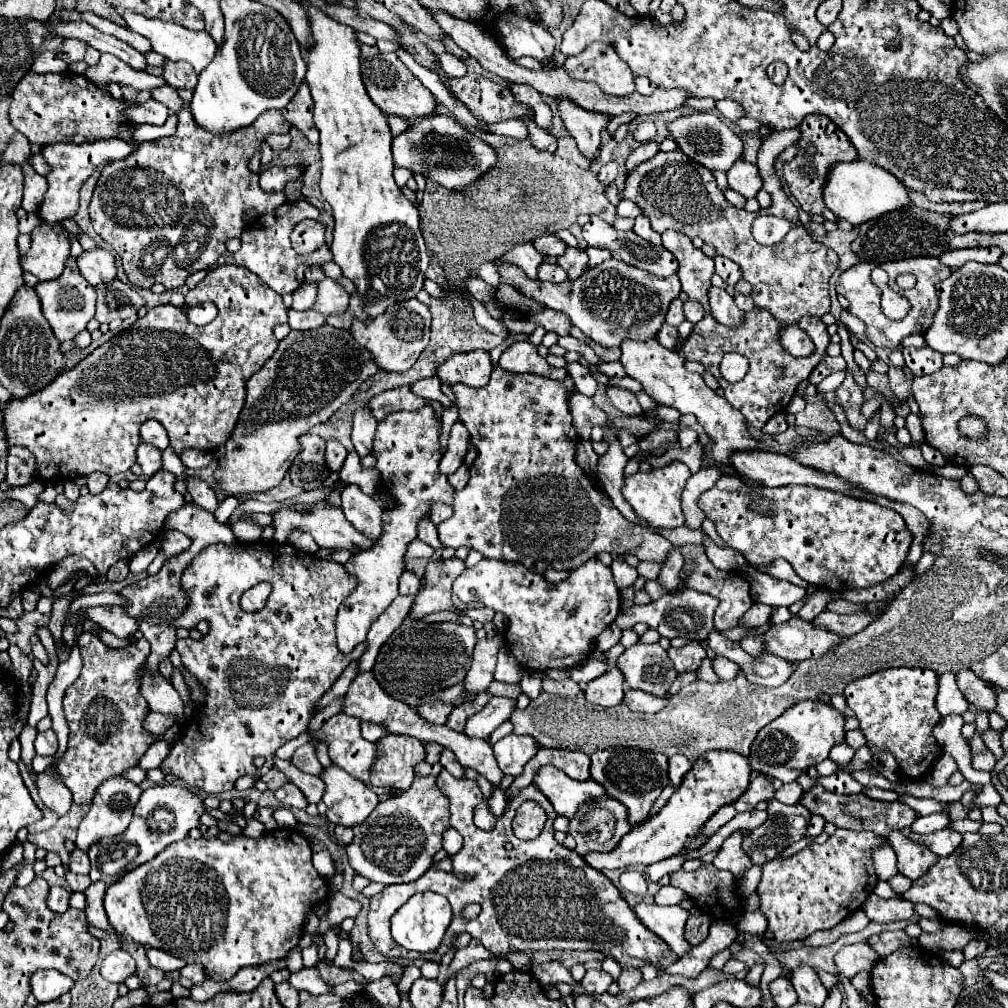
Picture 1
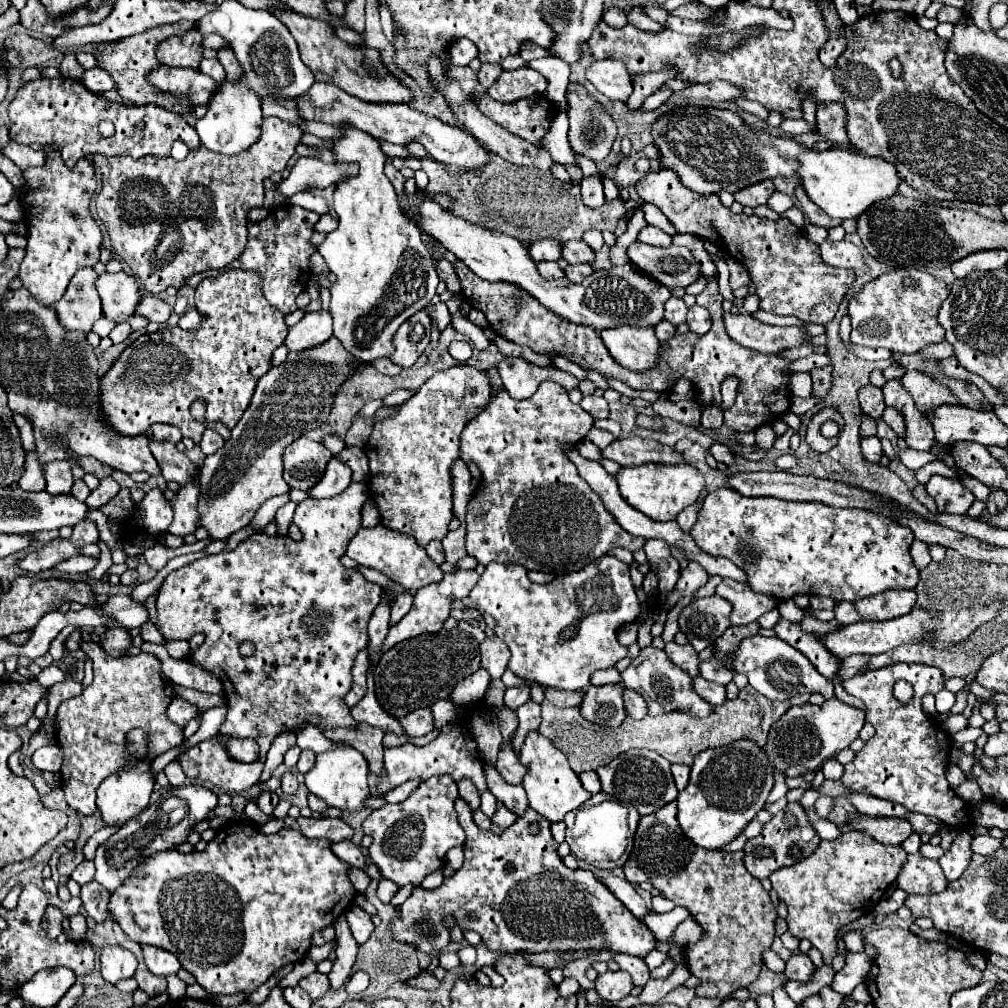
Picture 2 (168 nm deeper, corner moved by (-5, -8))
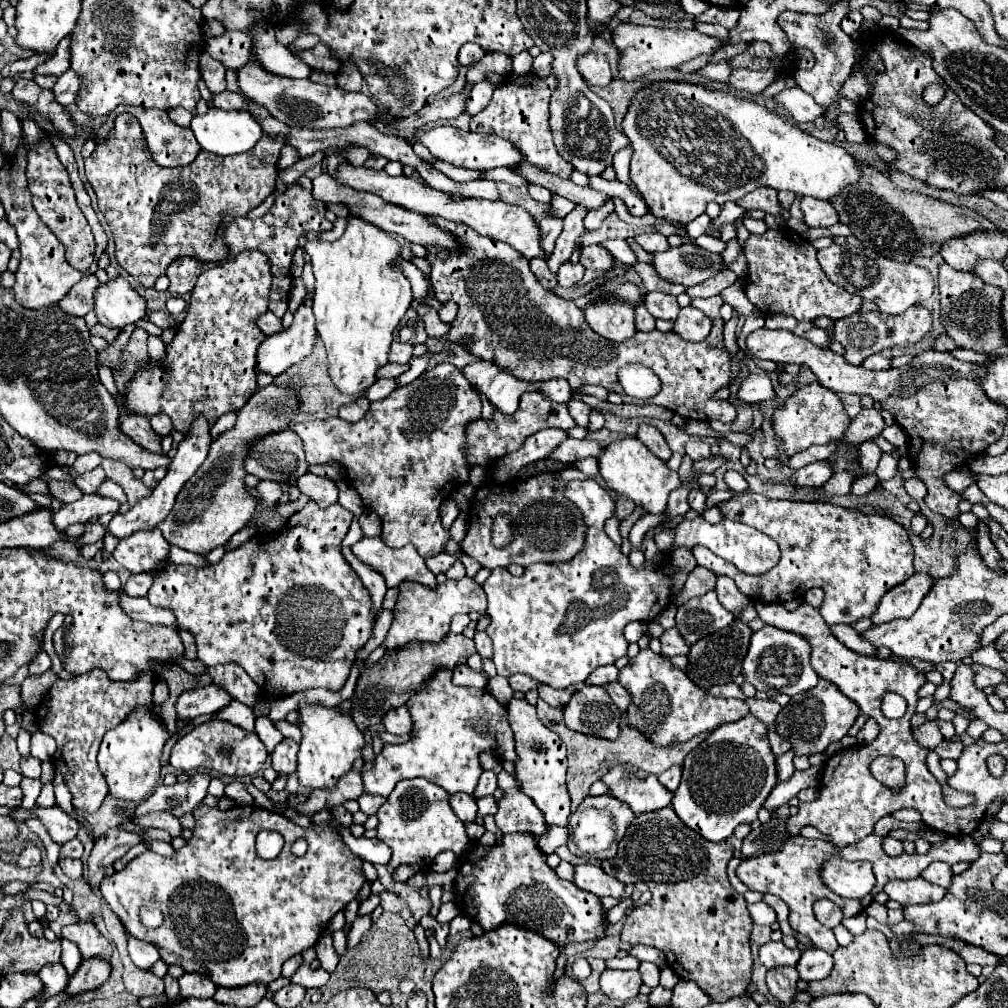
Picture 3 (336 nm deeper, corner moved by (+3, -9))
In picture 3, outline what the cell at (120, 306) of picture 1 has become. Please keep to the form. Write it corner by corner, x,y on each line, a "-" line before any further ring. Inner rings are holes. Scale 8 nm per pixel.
152,312
152,314
148,316
148,320
150,320
152,324
156,324
156,326
160,326
162,330
166,330
166,328
178,330
178,328
180,328
180,322
178,322
172,314
168,314
168,312

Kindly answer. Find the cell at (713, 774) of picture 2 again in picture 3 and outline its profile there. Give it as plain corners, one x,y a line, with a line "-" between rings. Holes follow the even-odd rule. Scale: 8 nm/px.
748,714
738,722
724,724
698,744
684,760
684,772
672,806
680,820
712,842
732,836
740,824
758,820
758,810
778,782
776,756
768,742
768,726

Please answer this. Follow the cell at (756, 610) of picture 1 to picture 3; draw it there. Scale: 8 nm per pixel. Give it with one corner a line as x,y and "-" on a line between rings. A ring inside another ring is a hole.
734,620
728,628
714,632
714,634
708,634
702,640
698,640
696,644
692,644
690,654
688,654
688,668
686,668
688,678
704,690
708,690
716,684
732,682
742,670
742,660
748,652
750,636
752,636
752,630
744,622

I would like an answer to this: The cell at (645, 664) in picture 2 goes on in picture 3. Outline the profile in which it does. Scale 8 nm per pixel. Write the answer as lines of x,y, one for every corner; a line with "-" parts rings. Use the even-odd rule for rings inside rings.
650,648
640,650
638,656
620,670
618,682
632,696
632,702
626,710
628,726
636,728
642,736
646,736
648,742
656,744
658,748
688,742
700,732
714,730
728,722
736,722
748,714
746,700
716,698
704,692
702,688
692,684
692,680
680,668
674,668
664,656
654,654

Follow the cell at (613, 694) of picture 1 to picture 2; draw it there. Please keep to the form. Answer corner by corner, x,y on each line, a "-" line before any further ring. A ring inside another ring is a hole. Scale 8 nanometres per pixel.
620,683
602,685
602,687
590,685
580,705
584,719
592,723
606,723
610,727
618,727
626,717
622,691
624,687

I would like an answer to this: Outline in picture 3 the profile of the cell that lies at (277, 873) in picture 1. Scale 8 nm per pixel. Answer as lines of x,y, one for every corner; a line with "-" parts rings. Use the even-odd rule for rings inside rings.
200,804
192,814
196,818
192,838
186,840
180,850
174,850
172,856
160,856
150,850
136,856
122,872
104,878
100,882
100,890
108,906
116,912
132,936
154,944
166,964
180,964
182,960
204,962
206,974
214,980
216,986
236,988
254,982
268,984
280,978
282,964
288,958
314,946
322,932
328,928
334,914
352,902
366,882
362,872
364,860
352,854
336,828
300,828
286,816
252,804
236,804
226,812
-
260,830
274,830
284,836
284,848
278,858
264,860
256,854
254,840
-
298,838
308,842
304,856
294,856
290,850
-
152,900
168,916
170,926
164,922
158,930
150,930
140,922
138,910

